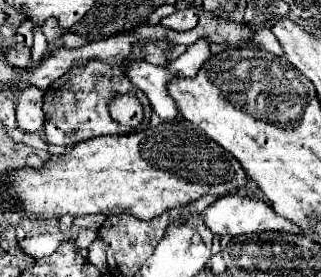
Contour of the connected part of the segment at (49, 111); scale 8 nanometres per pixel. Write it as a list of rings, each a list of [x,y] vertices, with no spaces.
[[[90,61],[86,67],[74,67],[60,79],[56,79],[44,93],[44,139],[52,145],[76,145],[80,141],[100,137],[100,135],[128,135],[129,127],[125,127],[110,119],[108,115],[108,103],[116,93],[130,93],[130,89],[138,95],[138,99],[144,105],[144,121],[135,131],[143,131],[150,123],[150,101],[146,95],[132,87],[130,79],[126,79],[126,73],[122,71],[126,65],[108,65],[102,61]]]

